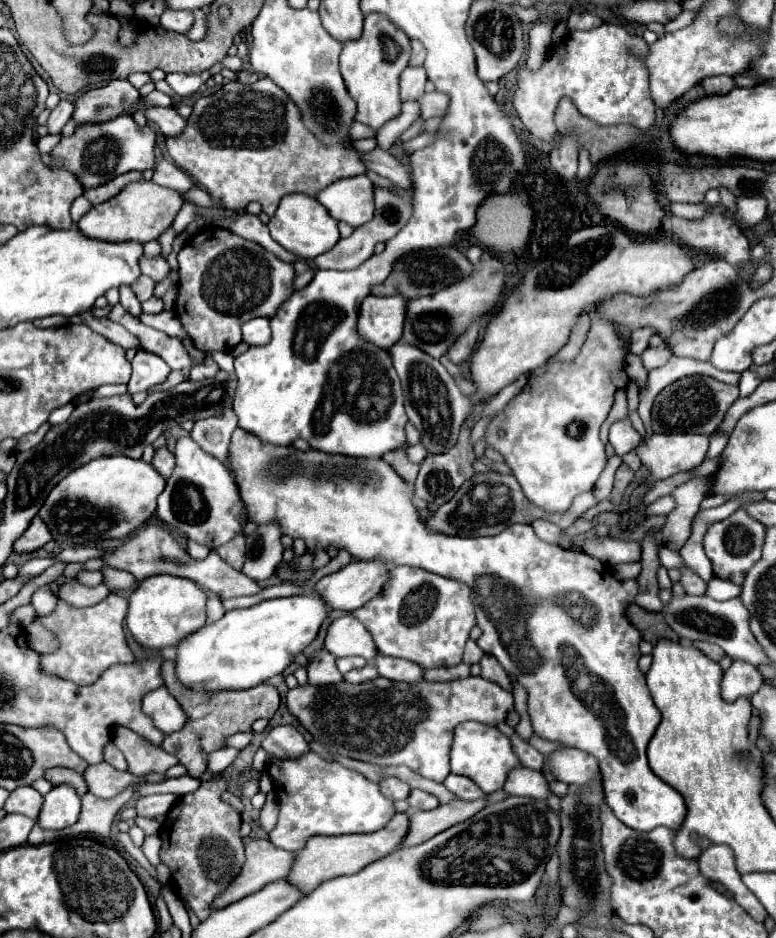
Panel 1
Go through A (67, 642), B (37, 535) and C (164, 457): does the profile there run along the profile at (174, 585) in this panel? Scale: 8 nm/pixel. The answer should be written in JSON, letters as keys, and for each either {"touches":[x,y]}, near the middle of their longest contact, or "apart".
{"A":{"touches":[125,615]},"B":"apart","C":"apart"}

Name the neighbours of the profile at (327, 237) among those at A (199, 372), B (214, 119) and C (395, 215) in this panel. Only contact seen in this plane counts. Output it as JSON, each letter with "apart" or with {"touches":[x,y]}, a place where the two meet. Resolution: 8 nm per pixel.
{"A":"apart","B":{"touches":[292,194]},"C":{"touches":[329,249]}}

